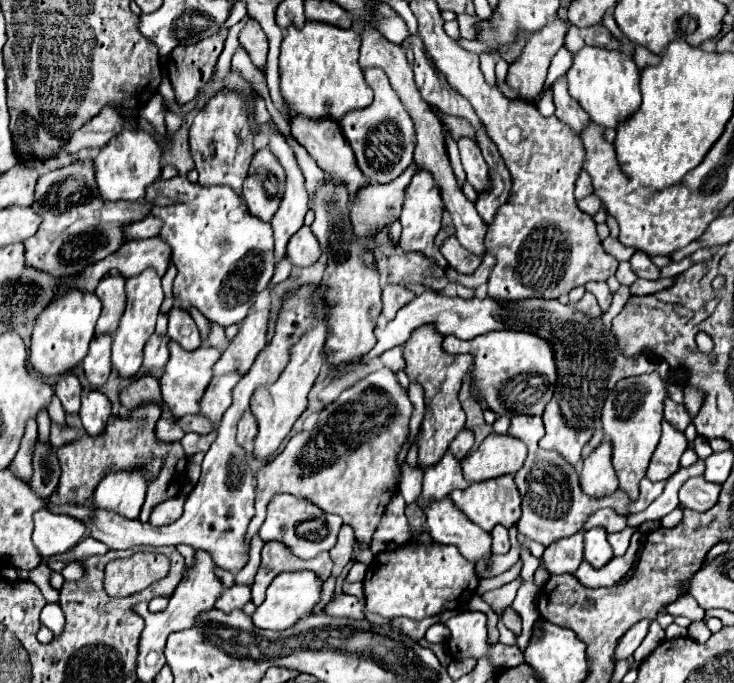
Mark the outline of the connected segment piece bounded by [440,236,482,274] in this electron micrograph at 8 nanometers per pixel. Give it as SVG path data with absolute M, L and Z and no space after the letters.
M448 236L440 248L442 256L448 260L448 266L452 266L454 270L462 272L462 274L468 274L468 272L474 272L480 264L480 256L468 252L458 240L456 236Z

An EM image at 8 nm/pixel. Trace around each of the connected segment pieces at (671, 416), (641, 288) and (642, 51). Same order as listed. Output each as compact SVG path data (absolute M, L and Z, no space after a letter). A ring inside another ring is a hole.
M666 398L664 400L664 420L668 420L676 430L686 430L686 426L690 424L690 416L684 410L682 404L676 404L674 400Z
M658 278L658 280L636 280L630 286L632 294L650 294L650 292L658 292L662 288L668 288L672 284L672 280L668 278Z
M636 46L636 48L634 48L634 56L632 56L632 58L634 58L634 62L638 64L640 70L642 70L644 66L650 66L650 64L654 66L654 64L658 64L658 62L662 60L660 54L652 54L650 50L646 50L646 48L642 48L642 46Z

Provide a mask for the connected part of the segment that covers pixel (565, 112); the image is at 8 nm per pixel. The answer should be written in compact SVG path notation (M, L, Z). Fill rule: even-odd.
M558 78L554 84L554 104L556 104L556 116L568 124L576 134L582 134L586 130L586 126L592 122L588 112L582 110L582 106L578 104L578 100L574 100L568 94L568 84L566 78Z

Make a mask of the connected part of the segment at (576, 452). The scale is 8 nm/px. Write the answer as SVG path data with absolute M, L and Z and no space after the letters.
M426 290L418 298L414 298L410 304L400 308L396 318L388 320L384 328L376 326L378 344L366 356L362 356L362 362L370 362L372 358L378 358L382 356L382 352L394 346L402 346L410 338L410 334L422 324L434 324L438 332L456 334L462 340L486 334L490 330L526 330L550 340L556 352L558 382L556 382L554 398L548 402L542 414L546 434L540 440L540 446L544 450L556 450L572 466L578 464L584 444L592 438L598 426L602 400L606 398L606 392L610 392L610 388L614 388L614 384L626 376L656 372L662 368L662 360L646 352L634 358L620 356L614 344L614 336L612 334L604 336L602 322L588 318L580 312L574 312L570 306L564 306L558 300L528 298L520 302L502 304L490 296L484 300L480 298L462 300L462 298L448 298L442 292L434 292L434 290Z

